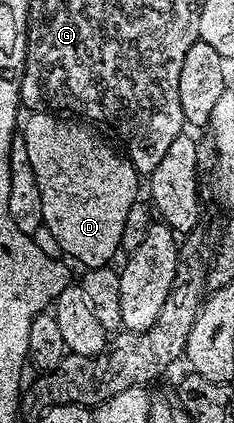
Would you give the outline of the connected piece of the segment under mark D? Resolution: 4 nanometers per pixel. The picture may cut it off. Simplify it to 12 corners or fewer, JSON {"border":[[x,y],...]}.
{"border":[[53,112],[20,127],[43,225],[108,267],[137,169]]}

